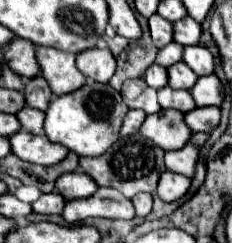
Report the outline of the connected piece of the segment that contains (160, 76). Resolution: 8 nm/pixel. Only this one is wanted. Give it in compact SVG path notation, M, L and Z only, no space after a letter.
M150 65L146 75L144 75L144 81L152 87L152 89L162 89L166 87L168 83L168 73L166 73L166 67L160 67L160 65Z

